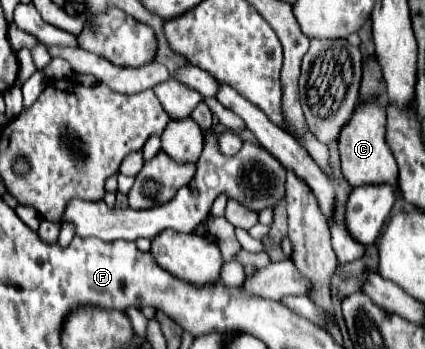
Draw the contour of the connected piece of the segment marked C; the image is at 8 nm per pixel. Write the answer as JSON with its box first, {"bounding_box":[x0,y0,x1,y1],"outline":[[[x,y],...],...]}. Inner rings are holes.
{"bounding_box":[337,98,397,188],"outline":[[[375,98],[361,100],[359,106],[355,106],[351,120],[341,130],[341,136],[337,140],[339,154],[341,154],[341,170],[351,186],[357,188],[363,184],[381,184],[381,182],[395,184],[397,182],[397,162],[385,140],[385,132],[387,132],[385,106]]]}

